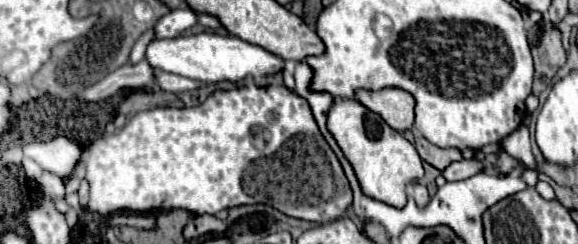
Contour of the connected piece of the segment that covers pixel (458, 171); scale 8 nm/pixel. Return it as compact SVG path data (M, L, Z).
M460 160L460 162L452 162L448 168L444 168L442 174L446 180L464 180L464 178L478 174L482 168L484 168L484 164L480 164L476 160Z

